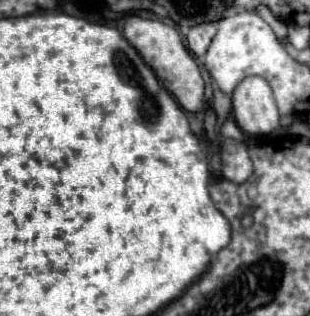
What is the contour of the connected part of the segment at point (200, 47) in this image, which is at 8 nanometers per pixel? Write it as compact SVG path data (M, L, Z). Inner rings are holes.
M196 25L188 33L188 47L196 53L196 57L204 57L214 35L216 35L214 25Z

